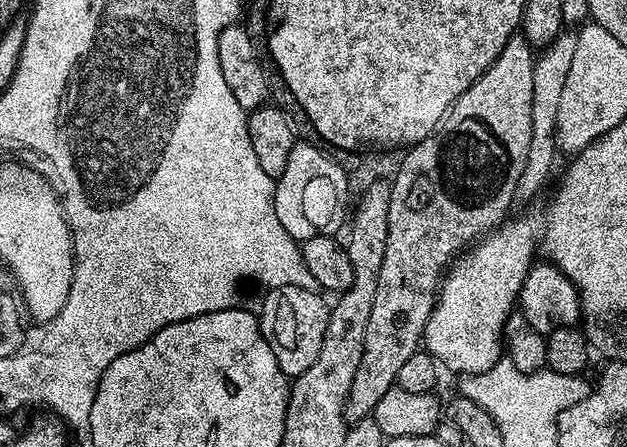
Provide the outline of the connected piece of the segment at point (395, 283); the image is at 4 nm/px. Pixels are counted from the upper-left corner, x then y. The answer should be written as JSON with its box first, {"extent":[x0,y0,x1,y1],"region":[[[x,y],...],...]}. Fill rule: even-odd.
{"extent":[344,35,535,423],"region":[[[523,35],[511,37],[506,43],[506,47],[502,49],[502,55],[498,55],[496,62],[453,103],[451,109],[448,110],[447,124],[437,128],[436,132],[430,134],[425,141],[419,141],[417,145],[411,146],[405,152],[408,154],[405,155],[404,162],[401,163],[396,177],[393,176],[391,178],[392,194],[388,204],[386,255],[382,259],[382,267],[378,271],[378,291],[374,291],[374,307],[370,307],[370,323],[366,323],[366,343],[362,351],[362,363],[358,363],[358,371],[354,371],[354,383],[350,383],[350,391],[344,400],[344,418],[348,422],[355,423],[375,414],[378,399],[382,399],[382,395],[386,395],[386,391],[394,388],[398,379],[399,369],[406,364],[406,359],[410,359],[410,355],[414,355],[421,348],[424,339],[424,328],[430,319],[432,308],[436,305],[436,294],[439,290],[440,282],[453,258],[469,243],[475,242],[477,239],[491,233],[509,216],[508,208],[514,205],[518,178],[522,176],[522,167],[526,167],[526,155],[530,152],[530,103],[534,103],[535,66],[533,46],[529,45],[528,40]]]}

